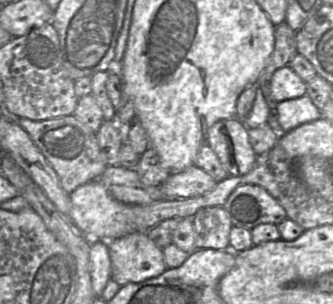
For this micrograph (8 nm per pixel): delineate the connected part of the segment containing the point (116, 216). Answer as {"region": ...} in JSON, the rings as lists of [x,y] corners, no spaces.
{"region":[[[99,179],[87,182],[70,193],[72,209],[70,219],[90,242],[110,241],[137,232],[133,205],[117,201]]]}

